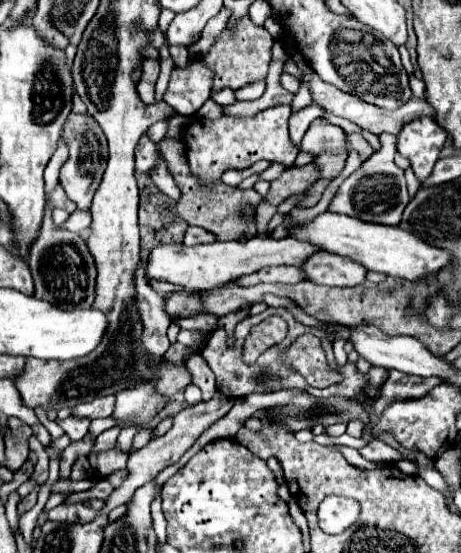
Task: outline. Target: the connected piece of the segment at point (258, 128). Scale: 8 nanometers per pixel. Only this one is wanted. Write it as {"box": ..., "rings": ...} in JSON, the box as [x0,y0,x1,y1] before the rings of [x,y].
{"box":[185,105,299,183],"rings":[[[277,105],[255,117],[197,119],[197,123],[189,125],[185,131],[185,143],[187,143],[185,155],[193,175],[209,183],[219,179],[221,173],[227,169],[247,169],[261,159],[291,167],[299,151],[291,145],[291,139],[289,139],[289,131],[287,131],[289,115],[291,115],[289,105]]]}

